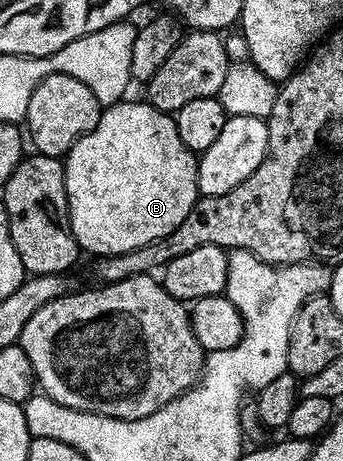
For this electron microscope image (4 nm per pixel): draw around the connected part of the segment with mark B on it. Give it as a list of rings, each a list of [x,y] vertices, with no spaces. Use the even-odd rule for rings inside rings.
[[[123,99],[115,105],[107,105],[102,110],[100,119],[92,131],[88,131],[77,143],[70,148],[70,152],[64,158],[66,167],[66,202],[70,208],[70,229],[78,241],[79,250],[90,252],[90,255],[107,257],[108,255],[120,255],[124,251],[136,251],[136,247],[144,247],[144,243],[152,243],[164,235],[171,233],[180,223],[184,223],[184,215],[192,211],[192,207],[200,196],[198,192],[198,157],[186,146],[184,139],[180,139],[177,120],[171,114],[152,107],[145,99],[130,101]]]

